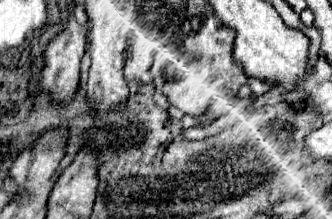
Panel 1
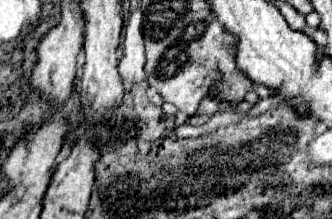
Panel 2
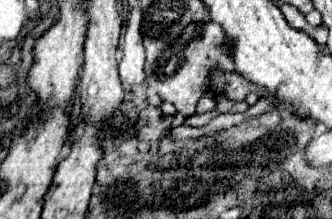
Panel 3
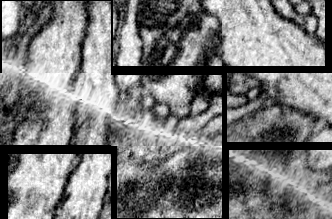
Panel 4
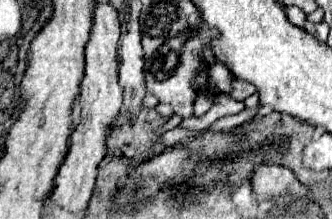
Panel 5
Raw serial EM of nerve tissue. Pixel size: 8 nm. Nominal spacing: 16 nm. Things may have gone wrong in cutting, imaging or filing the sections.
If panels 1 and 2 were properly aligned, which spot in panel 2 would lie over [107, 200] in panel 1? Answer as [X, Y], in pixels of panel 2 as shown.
[102, 196]

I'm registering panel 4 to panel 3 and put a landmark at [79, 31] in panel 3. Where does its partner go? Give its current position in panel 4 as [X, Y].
[76, 30]

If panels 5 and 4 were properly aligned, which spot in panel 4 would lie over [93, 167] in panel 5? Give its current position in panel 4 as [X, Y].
[104, 177]

